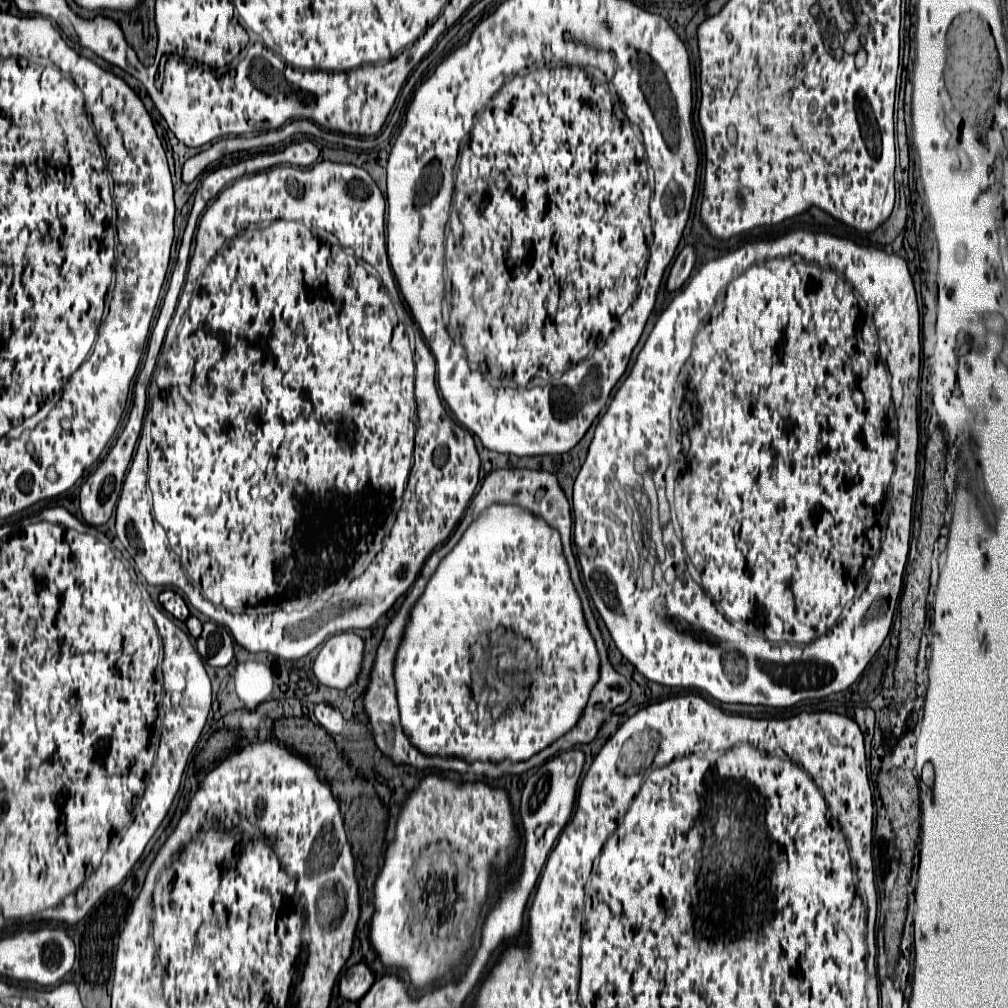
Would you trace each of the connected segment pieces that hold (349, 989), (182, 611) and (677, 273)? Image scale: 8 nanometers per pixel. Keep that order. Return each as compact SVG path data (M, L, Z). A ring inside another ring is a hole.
M359 963L359 965L347 969L341 975L341 979L339 979L339 993L345 999L357 1001L371 989L373 983L375 983L373 969L369 965L365 965L365 963Z
M167 589L167 591L163 591L159 595L158 601L162 608L167 613L171 613L175 619L185 621L189 617L189 609L187 609L187 605L185 605L185 601L183 601L183 597L179 593Z
M687 245L687 247L679 253L679 257L675 259L675 263L673 263L673 267L671 267L671 273L669 273L669 277L667 277L667 289L669 289L669 291L679 289L679 287L687 281L687 277L691 275L691 269L693 269L693 265L695 265L695 261L697 261L695 247L693 247L693 245Z

